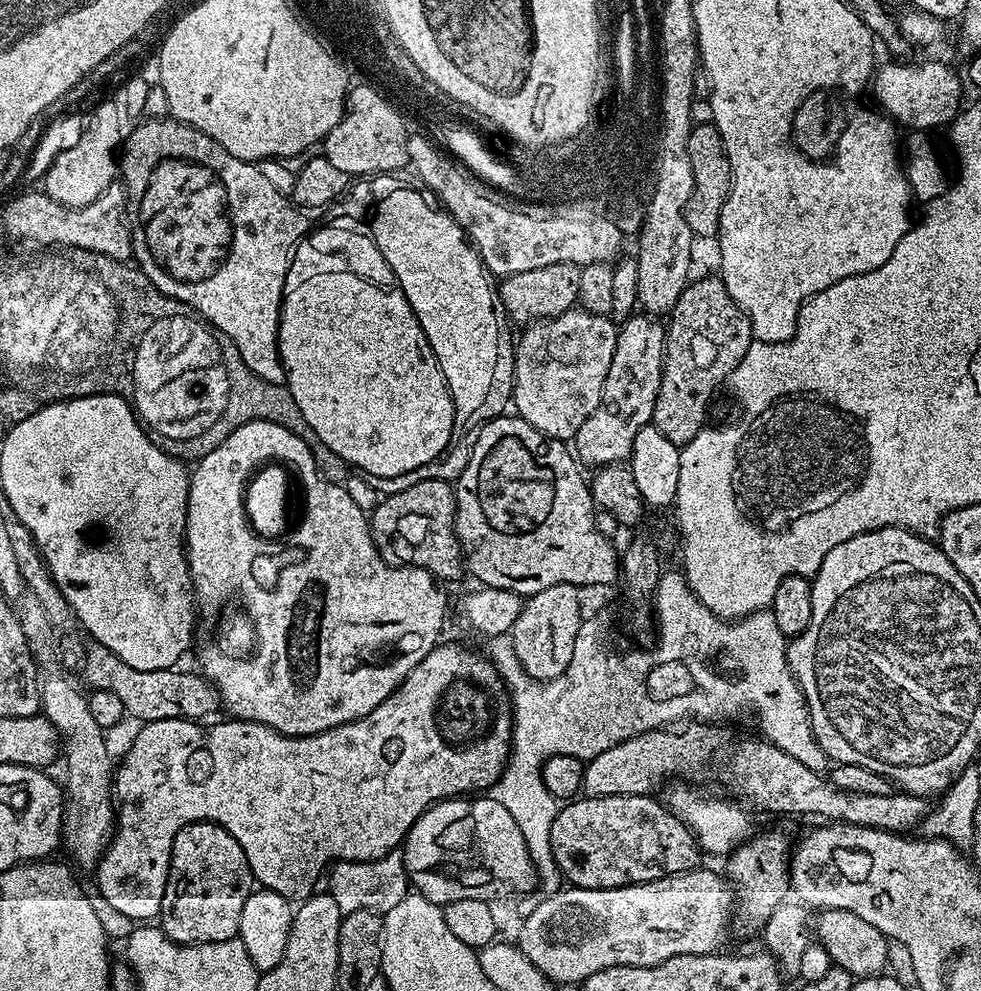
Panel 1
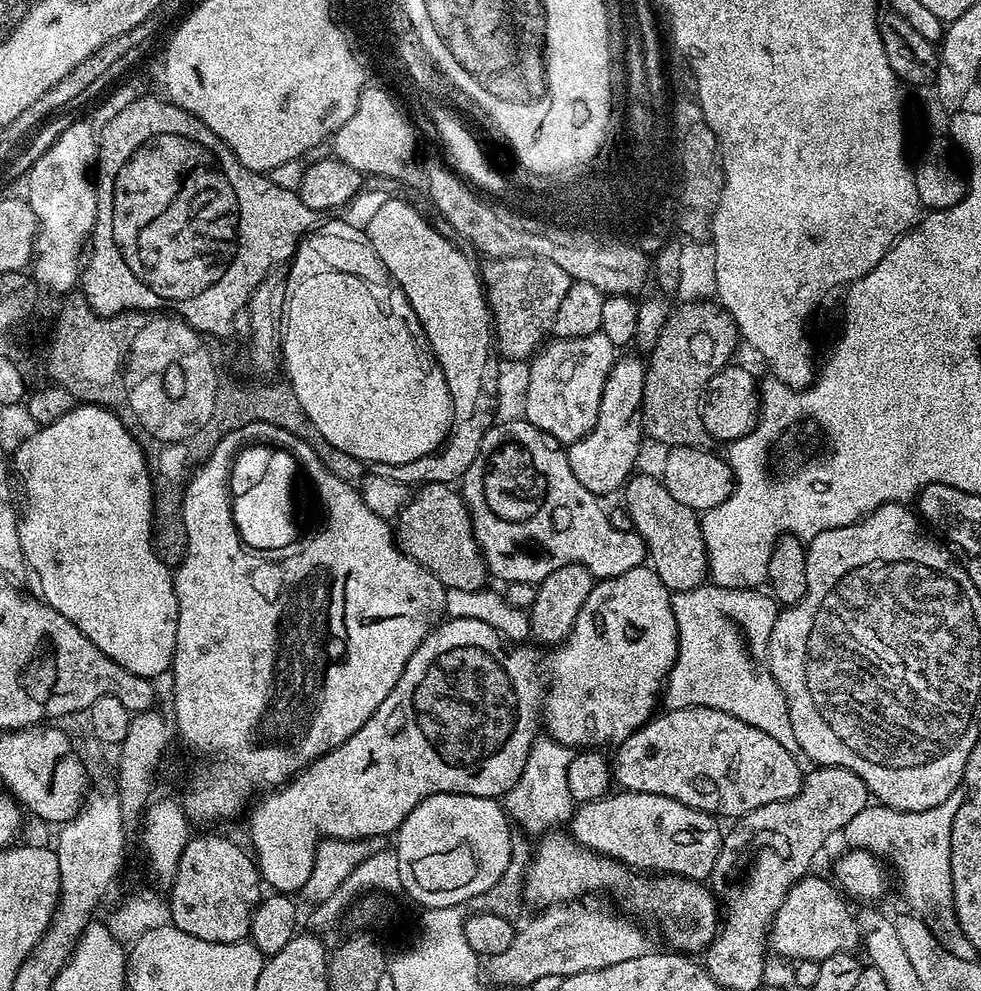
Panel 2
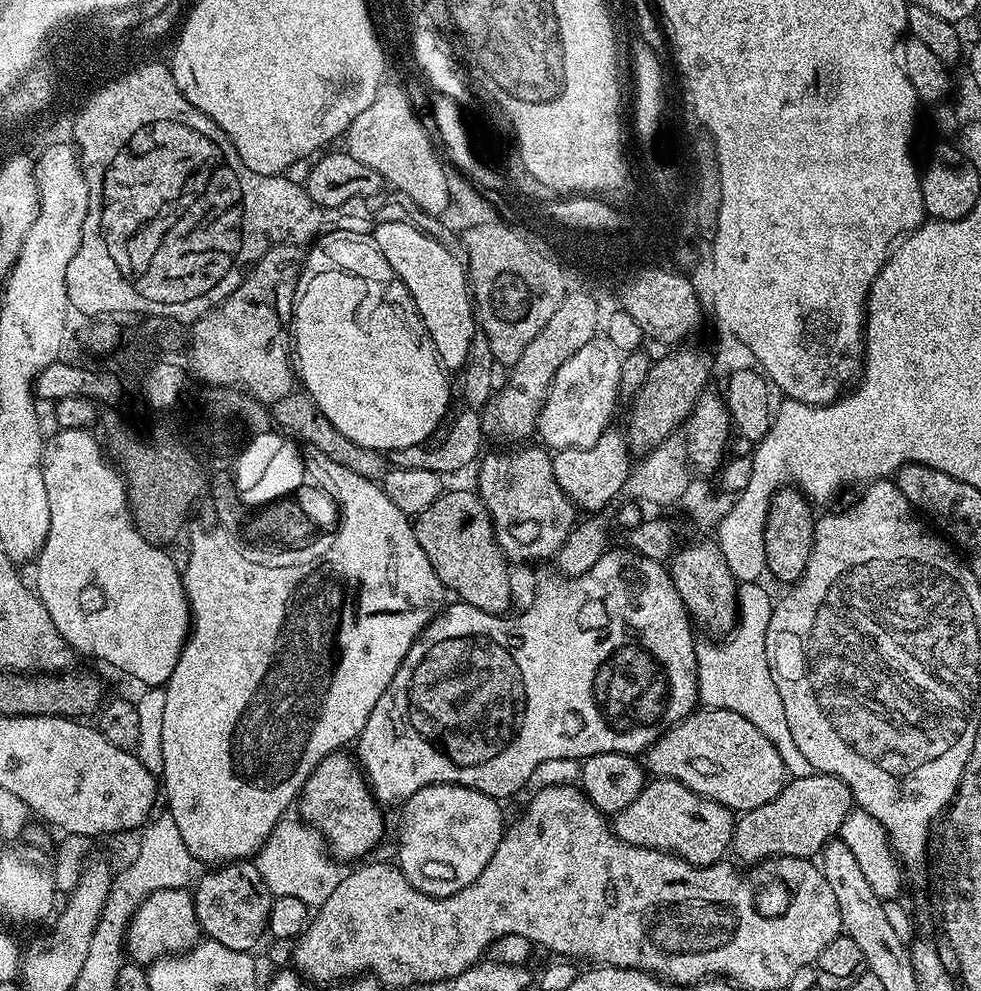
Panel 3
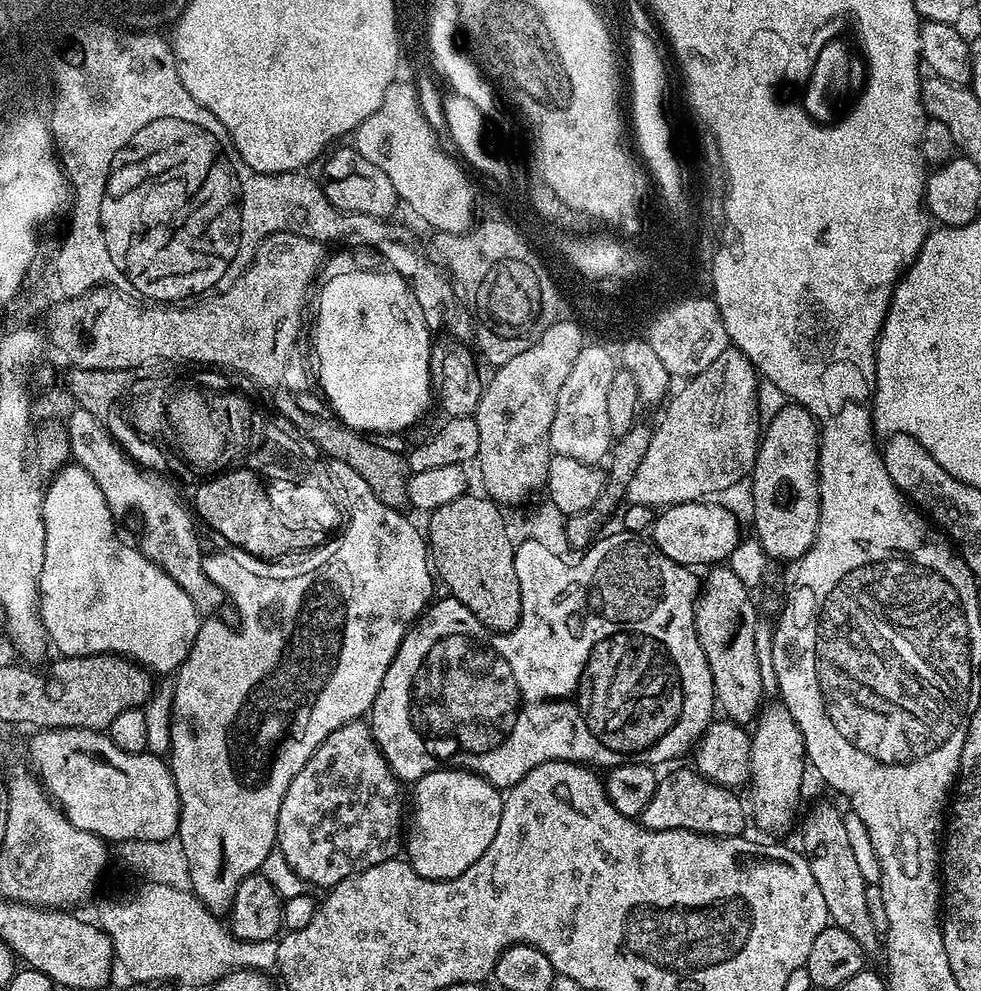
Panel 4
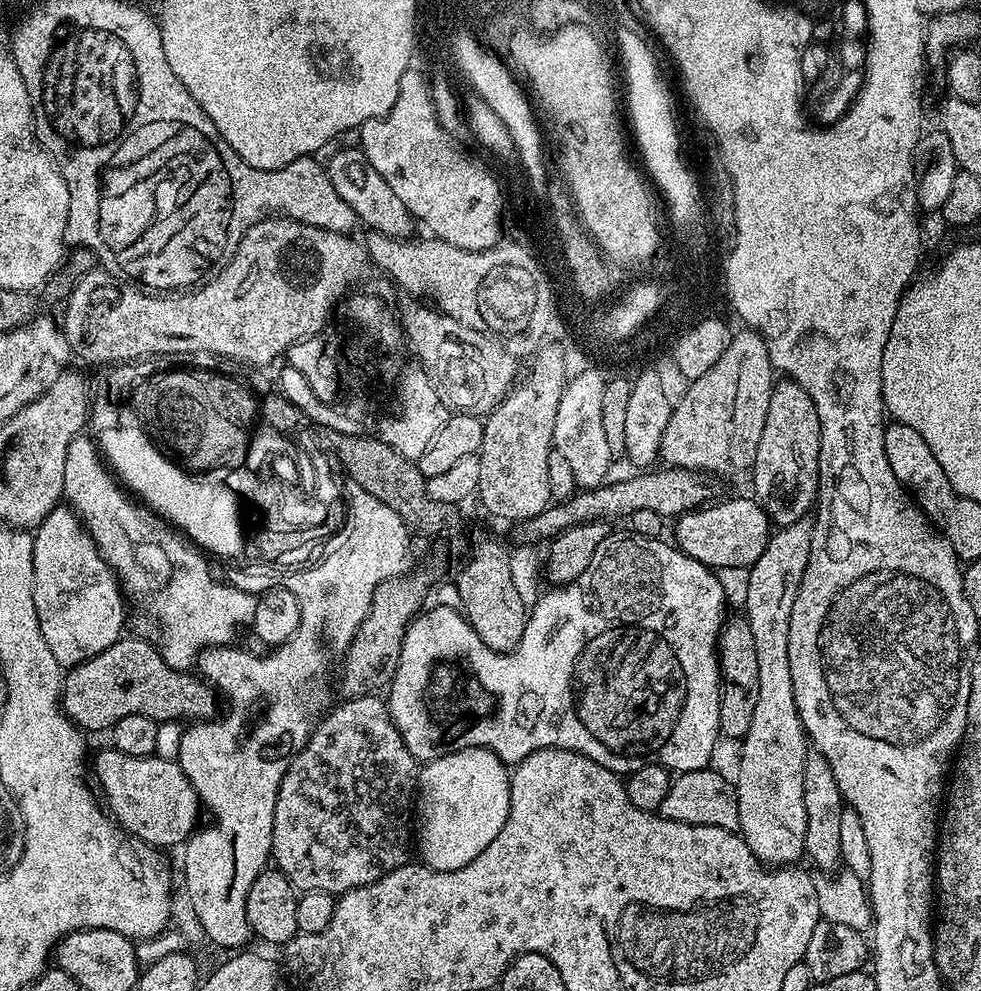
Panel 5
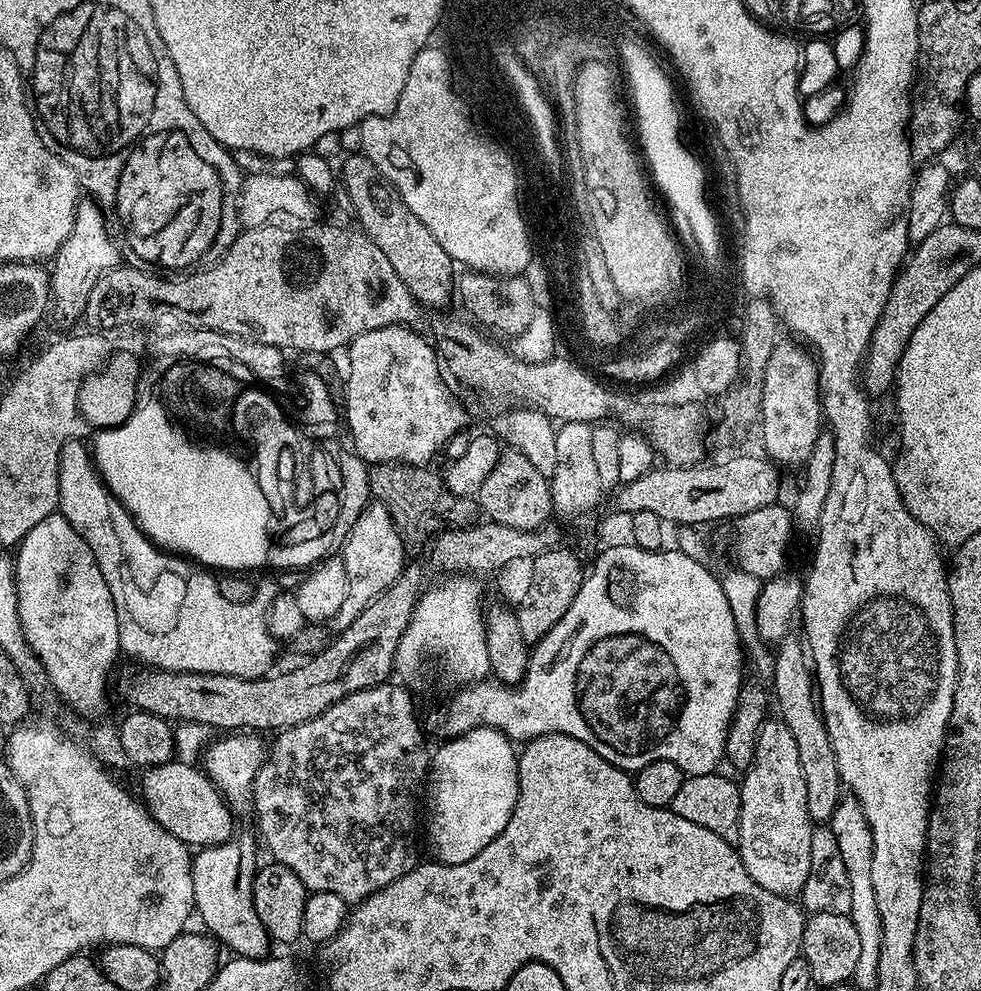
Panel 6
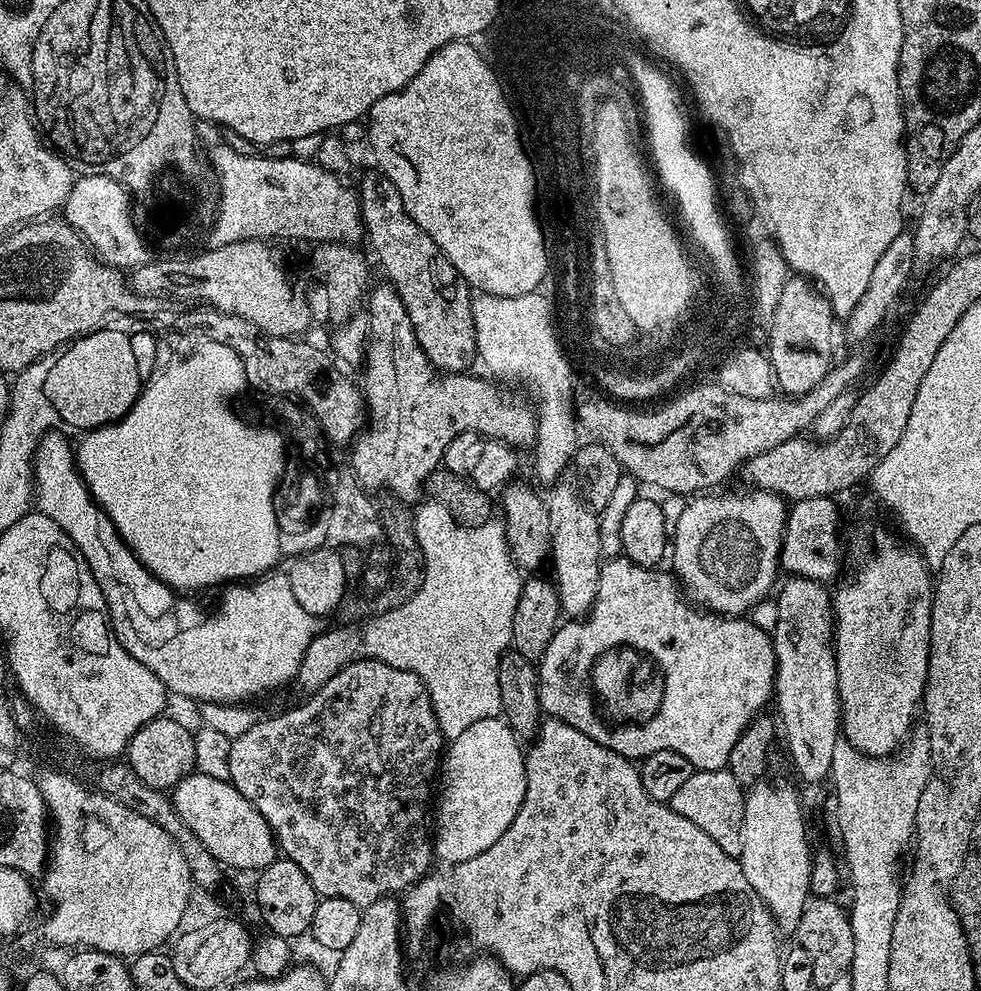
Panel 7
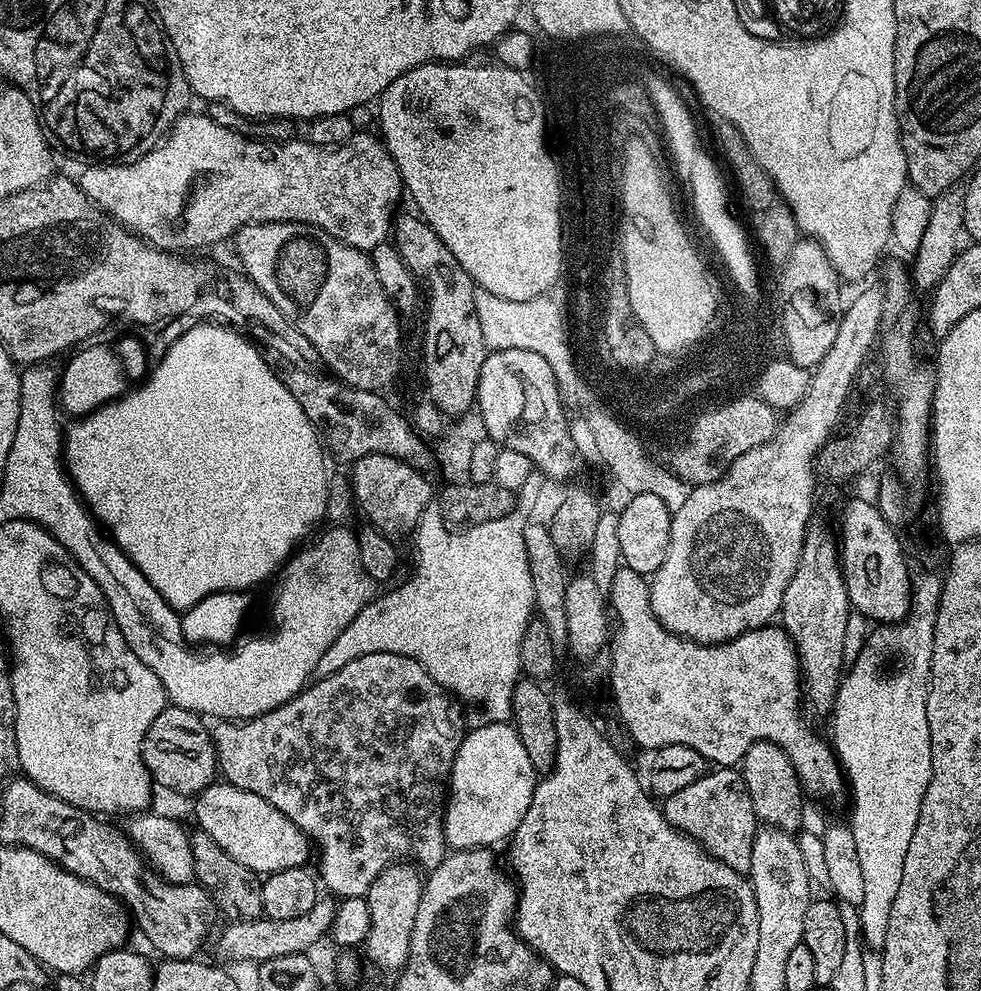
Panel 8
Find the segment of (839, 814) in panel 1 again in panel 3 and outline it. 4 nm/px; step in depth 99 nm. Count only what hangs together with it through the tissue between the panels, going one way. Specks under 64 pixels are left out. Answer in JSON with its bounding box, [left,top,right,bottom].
[646,708,789,814]

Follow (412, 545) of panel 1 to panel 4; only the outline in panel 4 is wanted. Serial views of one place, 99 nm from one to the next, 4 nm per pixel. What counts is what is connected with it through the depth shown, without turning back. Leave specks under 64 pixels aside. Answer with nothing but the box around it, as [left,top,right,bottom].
[426,494,522,634]

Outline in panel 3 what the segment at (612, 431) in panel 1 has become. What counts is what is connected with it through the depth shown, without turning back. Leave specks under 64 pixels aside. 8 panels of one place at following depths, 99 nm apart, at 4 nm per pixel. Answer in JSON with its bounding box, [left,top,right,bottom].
[552,430,634,514]

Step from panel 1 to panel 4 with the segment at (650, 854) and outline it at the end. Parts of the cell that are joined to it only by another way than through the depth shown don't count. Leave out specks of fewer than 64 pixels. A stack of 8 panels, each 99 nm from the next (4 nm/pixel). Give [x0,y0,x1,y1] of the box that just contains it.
[638,767,746,836]

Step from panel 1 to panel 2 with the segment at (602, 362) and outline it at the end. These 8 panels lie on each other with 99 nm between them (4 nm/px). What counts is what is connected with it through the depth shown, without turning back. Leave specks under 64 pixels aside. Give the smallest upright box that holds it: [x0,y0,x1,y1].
[524,331,618,446]

